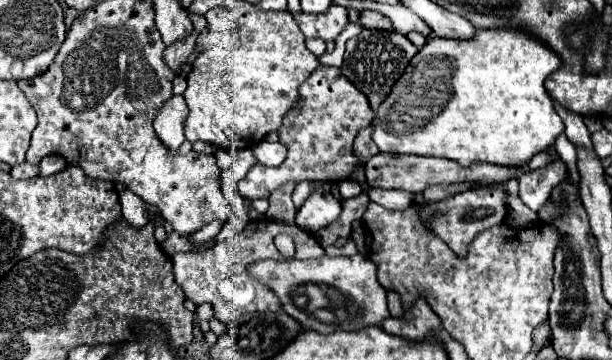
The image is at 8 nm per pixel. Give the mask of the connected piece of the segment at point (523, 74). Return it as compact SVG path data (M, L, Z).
M485 30L477 32L473 40L431 38L413 56L385 102L381 102L375 120L371 122L373 142L385 152L443 156L463 168L477 162L509 168L525 166L537 152L547 150L563 132L563 122L543 86L545 78L559 66L561 60L553 50L521 30Z

